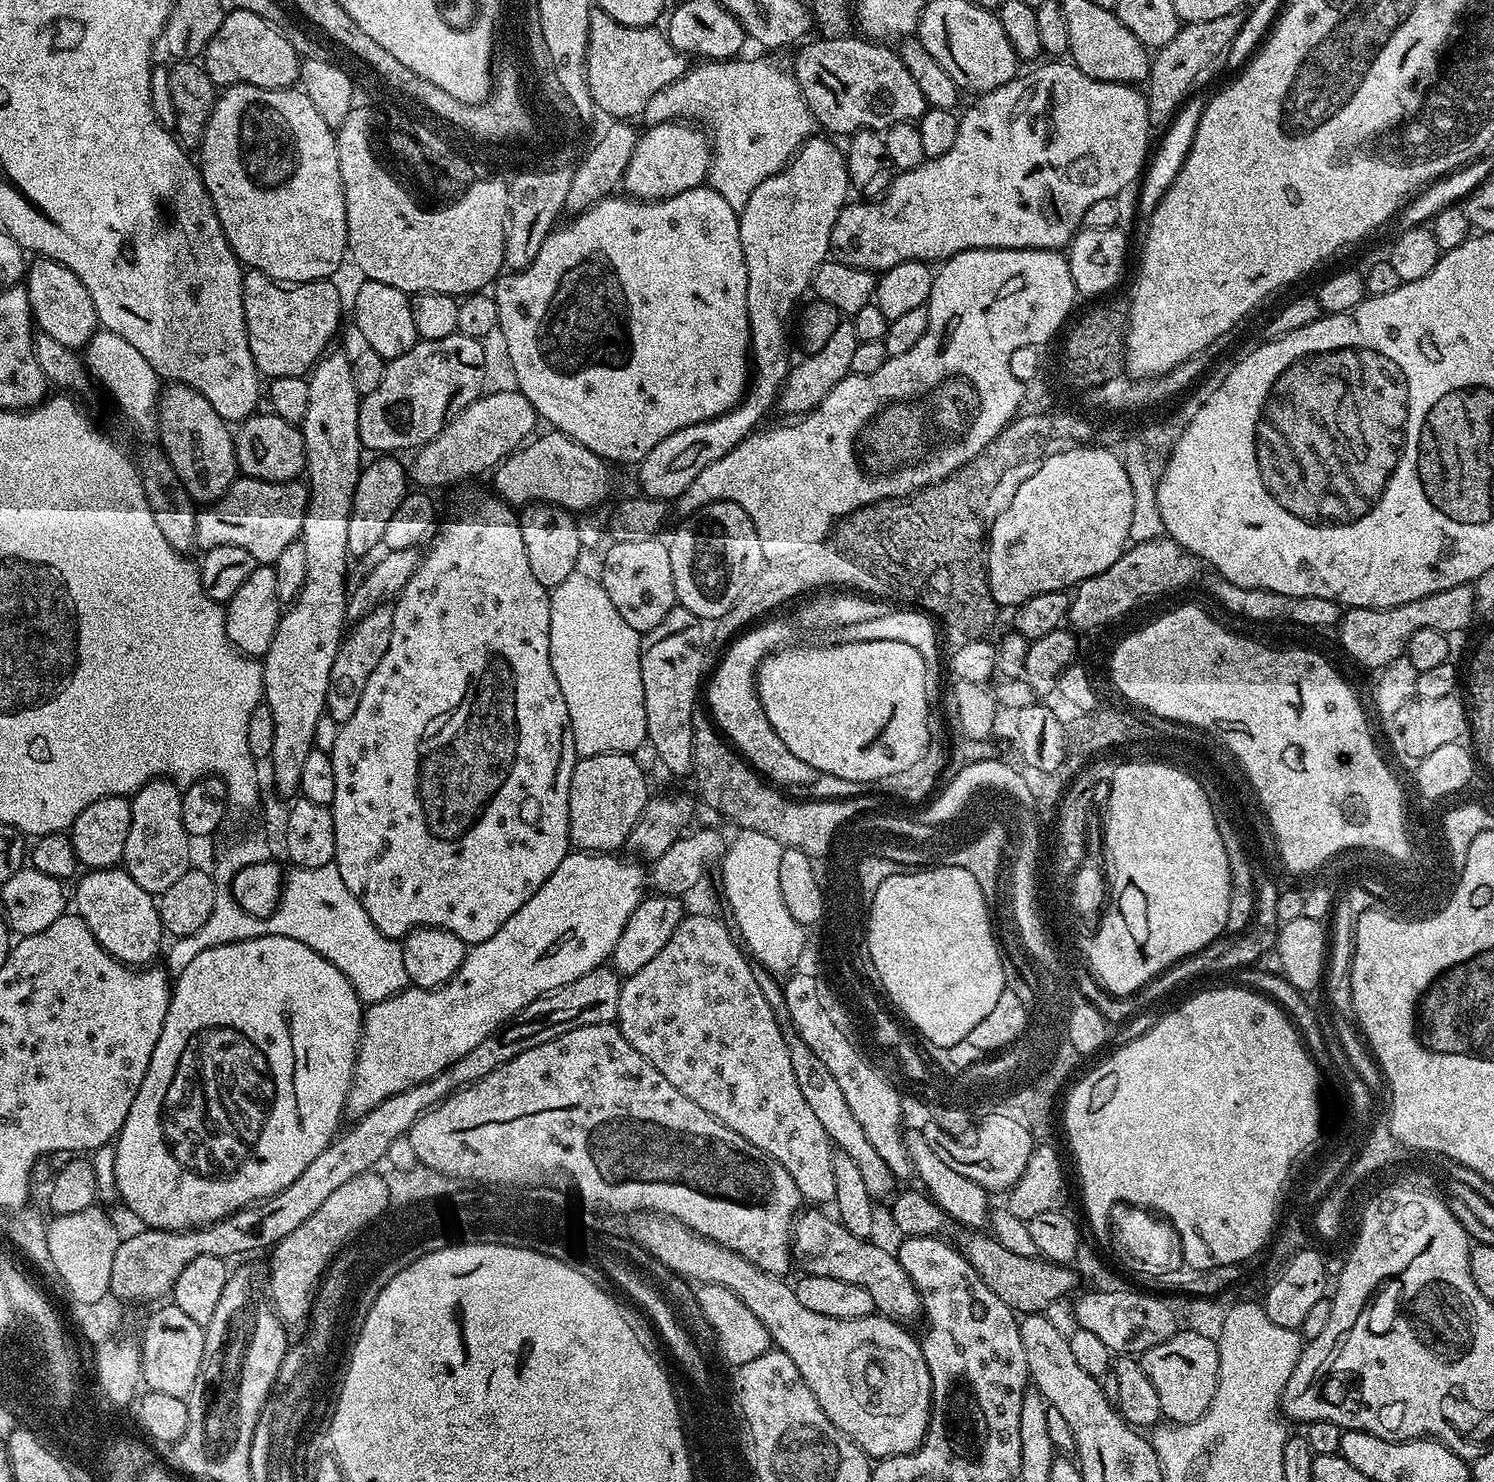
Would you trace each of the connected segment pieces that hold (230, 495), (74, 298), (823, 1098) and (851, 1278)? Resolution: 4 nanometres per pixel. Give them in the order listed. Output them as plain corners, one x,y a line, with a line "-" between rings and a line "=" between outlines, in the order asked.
237,475
236,480
210,506
204,506
196,513
195,547
207,550
214,546
242,546
254,558
257,565
272,566
281,557
282,550
290,542
301,539
304,530
304,515
308,509
308,489
296,480
286,482
266,482
253,476
=
36,258
27,265
26,287
30,298
30,310
35,327
41,332
50,334
50,338
55,338
57,342
62,342
62,346
73,350
84,350
92,337
98,331
98,321
94,302
82,286
78,274
74,274
69,268
47,258
=
763,970
756,972
756,981
762,990
762,994
766,994
766,1002
770,1002
770,1006
776,1015
776,1021
780,1024
780,1029
784,1035
786,1042
786,1050
790,1050
790,1064
794,1066
794,1078
798,1081
799,1088
802,1089
802,1098
806,1098
806,1103
810,1105
810,1111
818,1117
818,1123
821,1124
822,1130
826,1130
828,1139
839,1151
850,1154
850,1158
858,1166
858,1171
862,1173
862,1178
866,1182
866,1190
870,1190
873,1201
880,1202
880,1199
891,1197
898,1188
898,1177
890,1170
890,1166
886,1166
886,1162
882,1162
882,1158
878,1155
878,1150
874,1150
874,1146
870,1146
870,1138
866,1138
866,1133
862,1131
862,1125
854,1119
854,1114
850,1111
850,1105
846,1103
846,1098
842,1094
838,1082
831,1076
830,1070
818,1059
818,1054
814,1054
814,1050
810,1050
810,1046
806,1046
806,1042
802,1042
802,1038
794,1030
792,1019
788,1016
786,1010
786,1002
784,1001
783,987
776,984
777,977
771,972
=
824,1210
801,1211
792,1225
792,1258
800,1272
809,1276
838,1278
841,1282
854,1282
874,1298
879,1315
898,1324
912,1326
922,1316
920,1295
906,1270
902,1270
899,1255
887,1252
880,1244
871,1244
868,1238
850,1234
839,1219
830,1217

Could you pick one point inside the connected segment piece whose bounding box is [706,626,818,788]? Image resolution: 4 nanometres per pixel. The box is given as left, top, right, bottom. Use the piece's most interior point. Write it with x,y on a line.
733,705

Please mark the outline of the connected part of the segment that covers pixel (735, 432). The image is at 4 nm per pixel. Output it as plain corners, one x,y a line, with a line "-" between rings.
813,134
802,145
799,152
788,161
781,172
775,172
766,182
762,182
750,194
746,206
739,212
740,237
742,238
742,254
746,258
746,306
748,307
748,321
752,346
750,349
751,380
744,393
744,399
728,412
715,416
712,420
698,422
694,426
686,426
670,438
658,442
646,454
644,460
639,461
640,488
643,495
665,502
675,501
683,494
710,466
710,462
718,462
734,446
738,446
747,436
757,431
760,419
777,403
780,390
784,386
784,379
788,377
790,359
788,360
788,315
792,307
800,300
800,295
806,293
812,286
812,275
816,273
822,261
829,259
832,248
832,227
845,204
850,200
850,185
848,183
848,162
845,153
835,144
835,139
824,134

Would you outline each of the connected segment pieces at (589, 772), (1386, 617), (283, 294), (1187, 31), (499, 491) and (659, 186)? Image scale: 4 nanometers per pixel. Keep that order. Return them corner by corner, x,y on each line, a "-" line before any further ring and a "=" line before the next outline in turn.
607,752
577,759
570,778
569,841
585,852
615,853
628,843
630,830
650,798
648,780
635,755
=
1472,584
1450,586
1450,590
1438,590
1426,598
1393,608
1349,608
1341,615
1338,625
1340,644
1354,663
1379,670
1407,653
1414,630
1438,630
1453,634
1462,631
1477,612
1476,590
=
255,270
245,271
242,286
242,302
246,314
246,330
250,342
250,354
261,377
277,376
307,377
318,361
329,351
332,339
340,328
340,292
331,279
315,280
309,284
285,284
271,280
266,274
=
1243,11
1222,14
1222,18
1210,18
1206,22
1187,22
1166,42
1166,46
1155,49
1150,60
1148,79
1146,81
1146,95
1148,98
1148,123
1153,129
1163,129
1177,116
1178,111
1185,103
1197,94
1203,93
1203,88
1219,74
1228,68
1227,58
1230,56
1230,48
1234,44
1245,20
=
548,430
545,436
539,436
529,439
496,465
491,477
496,487
495,495
509,506
556,504
573,514
598,509
596,507
607,498
608,487
612,484
609,465
594,454
594,450
586,450
586,446
574,442
574,438
566,434
=
669,122
667,124
653,124
651,126
645,127
637,139
636,145
634,146
634,154
630,154
630,166
626,166
624,171
624,179
622,181
622,188
629,197
638,200
665,200
670,198
674,194
682,194
686,190
691,188
699,188
701,185
707,181
708,178
708,168
712,164
712,140
710,139
709,133
705,131
703,127
693,126
688,122

